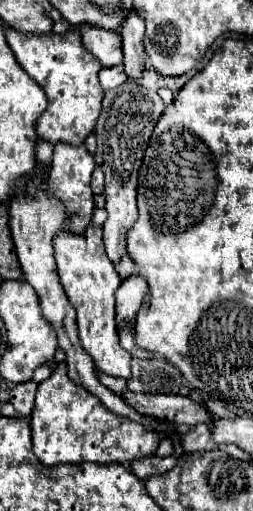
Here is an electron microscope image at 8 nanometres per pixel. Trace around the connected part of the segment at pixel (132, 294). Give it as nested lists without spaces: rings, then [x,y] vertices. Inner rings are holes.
[[[138,272],[130,274],[116,292],[116,322],[118,322],[120,346],[138,358],[150,358],[150,352],[140,350],[134,342],[136,312],[140,310],[144,296],[146,296],[146,280]]]

